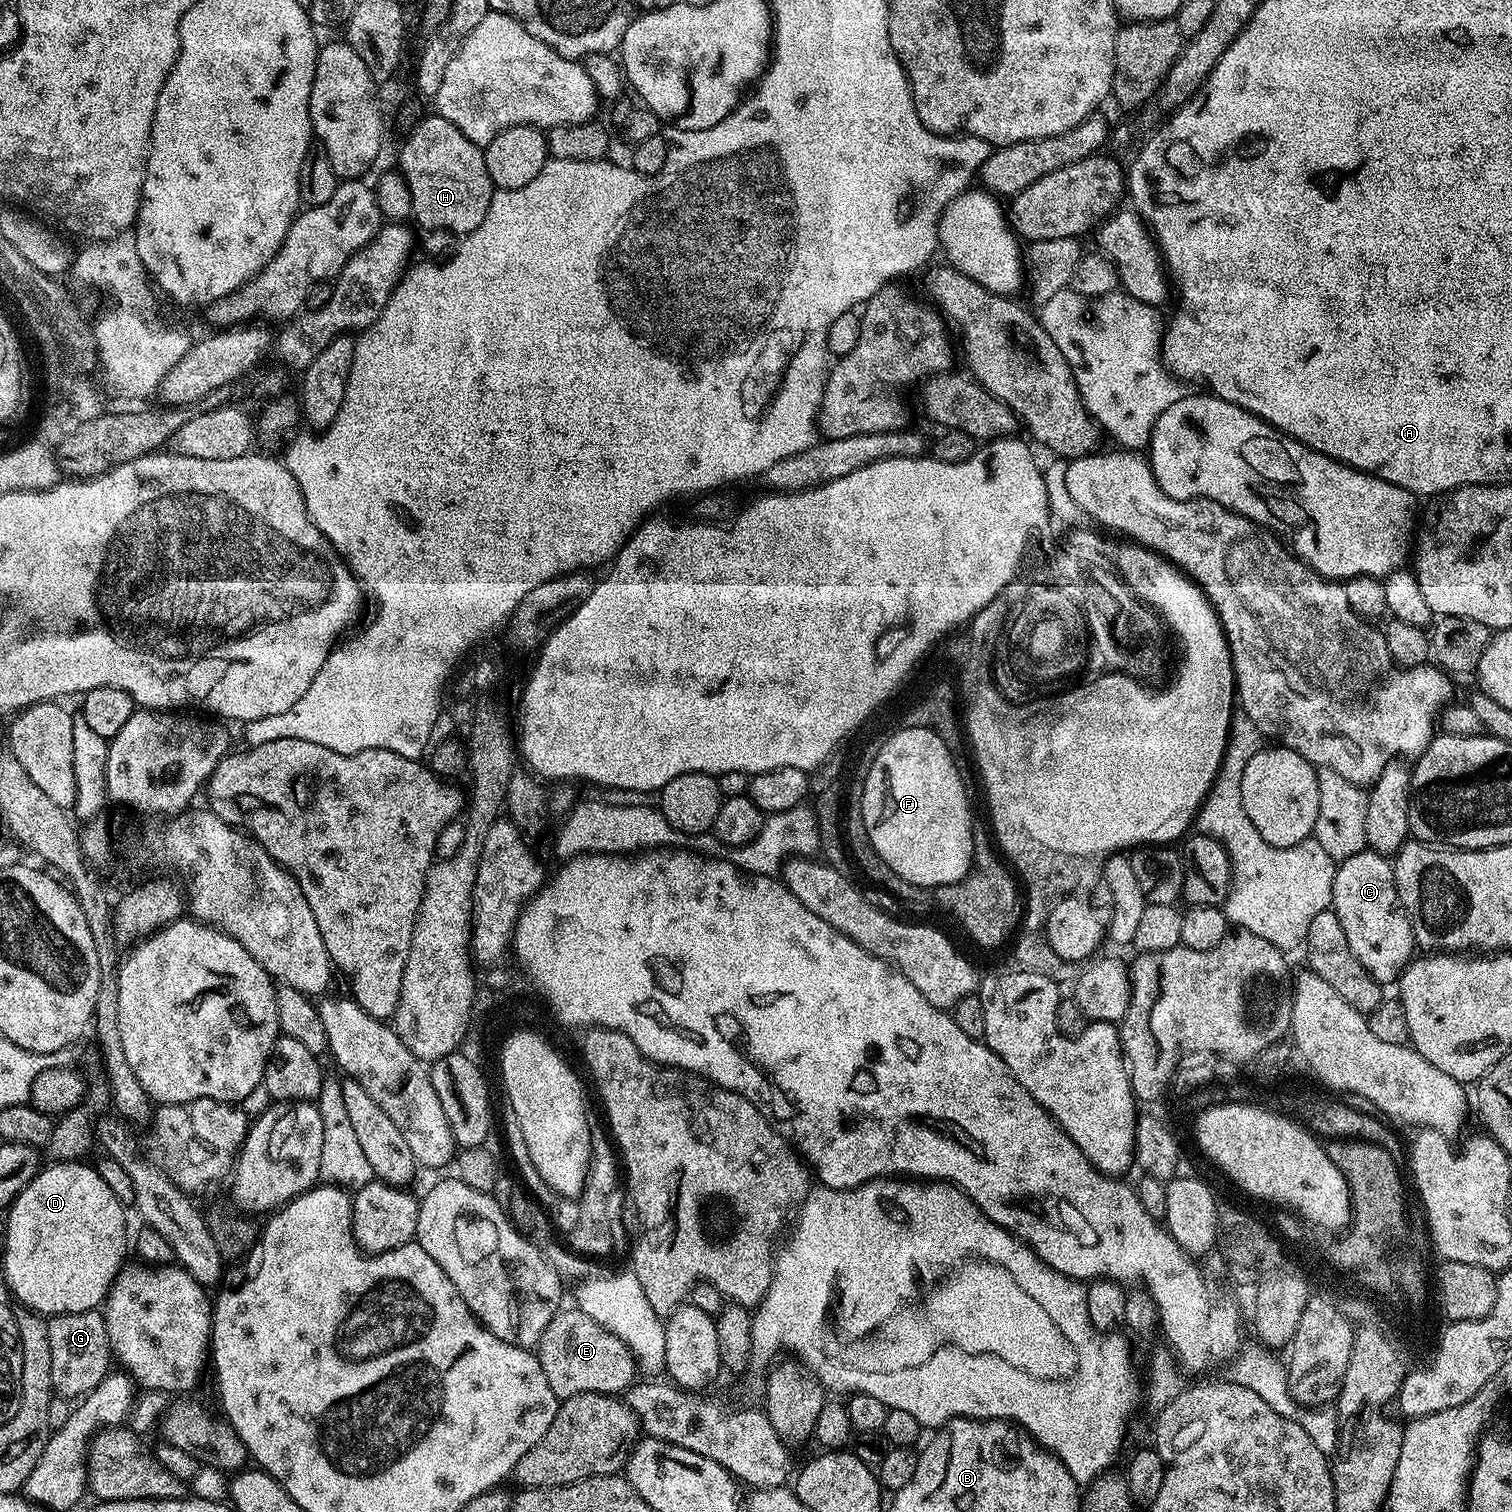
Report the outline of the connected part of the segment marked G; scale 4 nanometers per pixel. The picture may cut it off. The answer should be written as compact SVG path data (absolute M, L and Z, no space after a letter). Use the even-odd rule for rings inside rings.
M93 1310L51 1317L48 1320L48 1333L50 1334L50 1374L55 1395L83 1398L93 1392L103 1382L104 1377L109 1375L114 1364L103 1311Z

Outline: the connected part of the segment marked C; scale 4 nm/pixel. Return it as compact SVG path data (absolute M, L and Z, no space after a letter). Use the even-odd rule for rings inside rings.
M1365 850L1354 854L1350 858L1339 861L1334 874L1334 890L1332 891L1331 911L1338 914L1338 922L1342 922L1342 931L1346 934L1346 942L1366 966L1366 970L1372 975L1381 986L1388 986L1388 983L1399 981L1404 967L1414 959L1414 951L1417 947L1416 939L1412 933L1412 924L1404 909L1400 907L1400 902L1396 894L1396 879L1394 879L1393 861L1385 853Z

